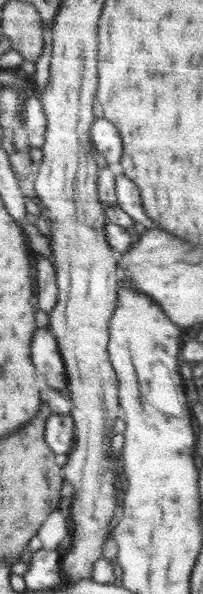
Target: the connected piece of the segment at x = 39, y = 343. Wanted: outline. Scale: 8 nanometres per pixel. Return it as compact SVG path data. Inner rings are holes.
M37 328L31 343L31 361L45 383L67 396L67 380L63 358L58 350L56 339L47 328Z

